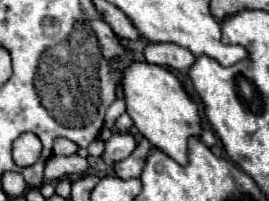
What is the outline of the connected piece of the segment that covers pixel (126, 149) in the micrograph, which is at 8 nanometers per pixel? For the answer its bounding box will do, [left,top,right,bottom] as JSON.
[104,134,136,166]

